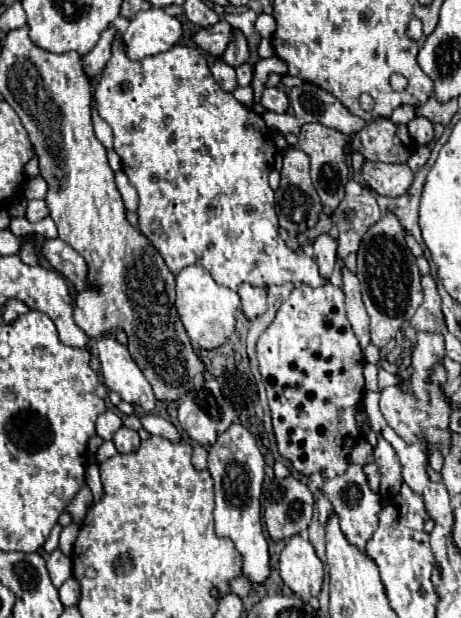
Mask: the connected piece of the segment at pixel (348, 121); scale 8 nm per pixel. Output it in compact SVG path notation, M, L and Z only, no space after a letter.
M304 83L300 87L292 87L288 91L288 99L300 123L316 121L326 127L338 129L346 135L360 131L360 127L366 127L364 119L346 111L336 97L332 97L330 93L326 93L316 85Z

